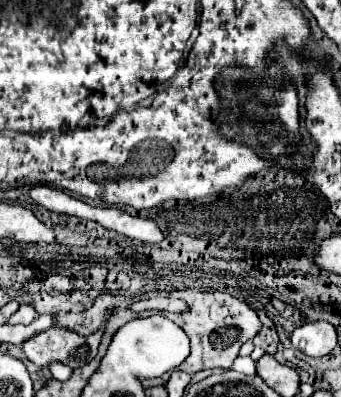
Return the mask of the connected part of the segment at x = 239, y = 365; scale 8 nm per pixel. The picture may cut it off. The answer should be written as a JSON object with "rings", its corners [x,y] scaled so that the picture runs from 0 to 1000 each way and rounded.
{"rings":[[[698,899],[680,919],[686,935],[704,935],[704,940],[721,940],[721,945],[745,945],[751,940],[751,919],[739,909],[739,899]]]}

